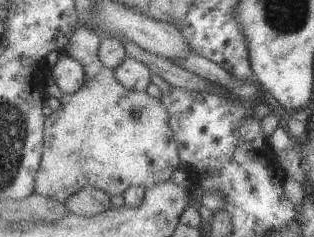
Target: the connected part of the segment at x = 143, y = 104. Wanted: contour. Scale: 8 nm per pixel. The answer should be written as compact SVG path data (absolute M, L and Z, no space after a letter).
M78 20L74 25L68 46L69 56L81 62L85 83L75 93L64 93L58 110L45 118L45 135L41 165L35 176L35 192L60 202L84 187L103 190L111 197L123 194L131 186L150 187L165 183L172 172L180 167L179 150L169 114L161 99L151 97L146 91L133 91L122 86L115 75L102 64L99 57L101 36Z

